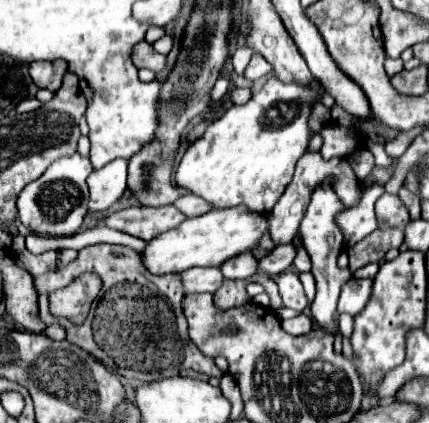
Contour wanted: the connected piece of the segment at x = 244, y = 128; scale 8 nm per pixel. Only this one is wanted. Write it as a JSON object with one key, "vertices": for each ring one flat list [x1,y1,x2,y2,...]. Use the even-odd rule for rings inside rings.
{"vertices":[[270,76,246,104,230,106,218,120,208,124,204,136,182,156,176,182,208,200,214,208,244,204,252,212,268,214,290,184,294,166,310,144,312,130,308,122,314,104,324,94,326,88,318,80,300,84]]}

